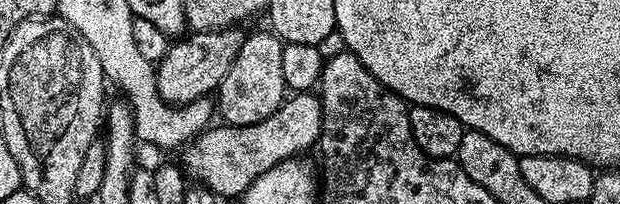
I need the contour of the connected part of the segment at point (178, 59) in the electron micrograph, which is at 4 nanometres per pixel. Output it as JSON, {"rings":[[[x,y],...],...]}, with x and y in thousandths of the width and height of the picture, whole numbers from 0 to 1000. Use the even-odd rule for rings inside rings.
{"rings":[[[385,127],[361,132],[355,152],[318,152],[285,186],[252,328],[255,456],[266,505],[289,515],[340,471],[353,431],[358,377],[371,358],[384,240],[390,240],[395,157],[387,147]]]}

